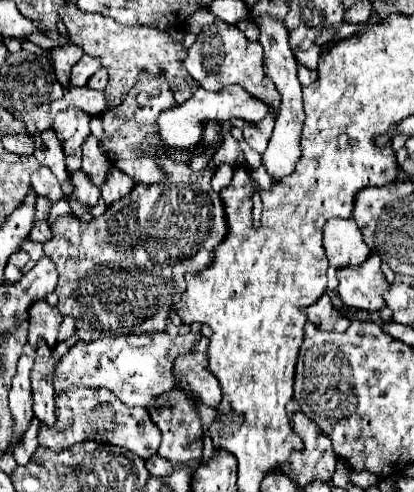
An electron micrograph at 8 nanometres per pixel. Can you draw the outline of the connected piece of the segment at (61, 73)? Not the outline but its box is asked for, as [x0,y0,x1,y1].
[50,43,84,89]

